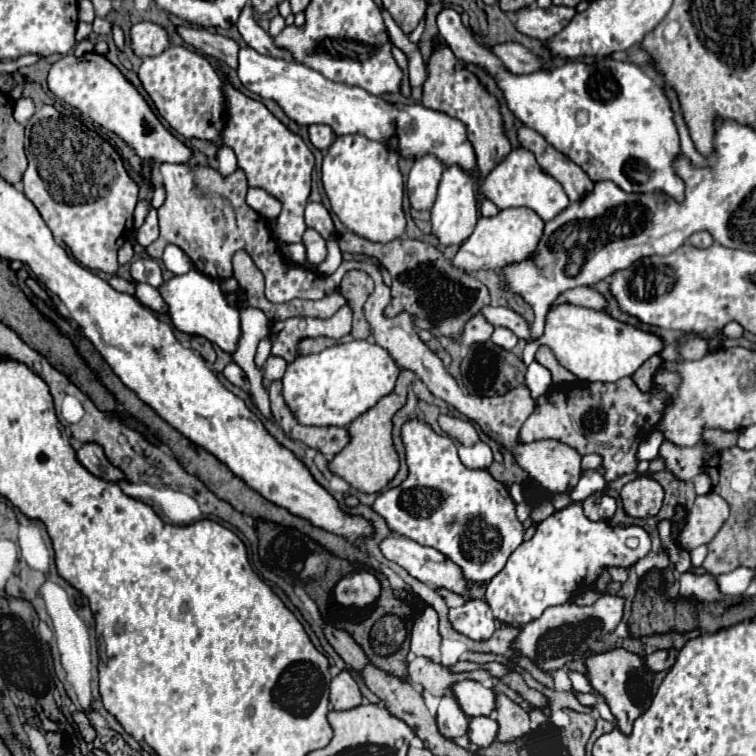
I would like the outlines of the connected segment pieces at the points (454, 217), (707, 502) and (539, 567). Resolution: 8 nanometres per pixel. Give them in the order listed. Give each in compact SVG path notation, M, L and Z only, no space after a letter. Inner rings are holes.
M455 165L447 167L439 183L439 199L435 201L431 209L433 233L443 245L461 245L463 241L467 241L467 237L471 237L477 221L479 221L479 211L477 211L475 187L473 187L471 177Z
M717 493L701 495L695 499L687 515L687 523L683 531L677 535L675 543L685 551L705 545L717 535L727 517L729 517L729 505L725 499L721 499Z
M579 505L565 507L563 511L553 513L547 517L535 531L533 539L523 541L509 557L507 565L491 579L487 587L487 603L501 623L509 625L527 625L527 621L535 621L535 617L541 617L541 613L547 607L569 603L577 597L577 589L593 587L593 581L607 571L609 567L631 567L639 559L647 557L651 553L651 537L643 533L643 527L629 525L627 529L611 529L605 521L589 521Z

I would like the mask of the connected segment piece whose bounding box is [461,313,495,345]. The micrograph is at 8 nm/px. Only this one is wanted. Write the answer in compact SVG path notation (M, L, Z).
M475 315L467 325L465 325L465 333L461 337L461 343L469 345L469 343L485 343L489 341L491 333L493 333L493 325L487 325L487 321L483 321L483 315Z

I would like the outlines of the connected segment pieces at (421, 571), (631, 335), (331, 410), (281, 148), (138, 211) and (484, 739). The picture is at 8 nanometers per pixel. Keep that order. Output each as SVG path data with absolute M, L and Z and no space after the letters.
M393 533L389 539L385 539L381 543L381 551L387 559L401 565L411 577L419 579L421 583L427 583L435 589L447 589L447 591L453 591L453 593L459 593L459 595L469 591L469 581L467 581L467 577L463 577L463 571L459 569L459 565L455 565L453 561L447 561L447 557L443 557L443 553L439 553L437 549L423 547L417 541L411 541L407 537Z
M559 305L555 309L549 309L545 333L541 335L539 343L547 345L553 351L555 359L579 381L587 383L609 383L631 377L649 357L665 349L665 341L661 337L635 325L617 321L607 313L577 305Z
M349 341L315 355L299 355L283 375L283 397L303 425L347 427L395 389L399 373L399 365L377 343Z
M227 77L223 79L223 95L227 121L221 131L221 141L235 151L237 163L245 171L249 185L261 187L281 201L283 209L275 219L276 236L285 245L301 243L307 229L304 211L311 191L311 173L315 165L311 149L297 133L289 131L261 101L255 101L235 89Z
M141 199L141 201L137 203L137 207L135 207L135 227L141 227L141 223L145 221L149 209L151 209L149 199Z
M473 717L467 735L473 745L489 747L497 737L497 723L491 717Z

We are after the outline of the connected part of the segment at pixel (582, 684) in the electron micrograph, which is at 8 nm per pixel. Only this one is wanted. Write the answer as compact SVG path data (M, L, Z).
M567 671L567 677L569 677L569 681L571 681L575 691L581 691L581 693L593 691L593 687L589 685L589 681L587 681L587 677L583 673L579 673L579 671Z

